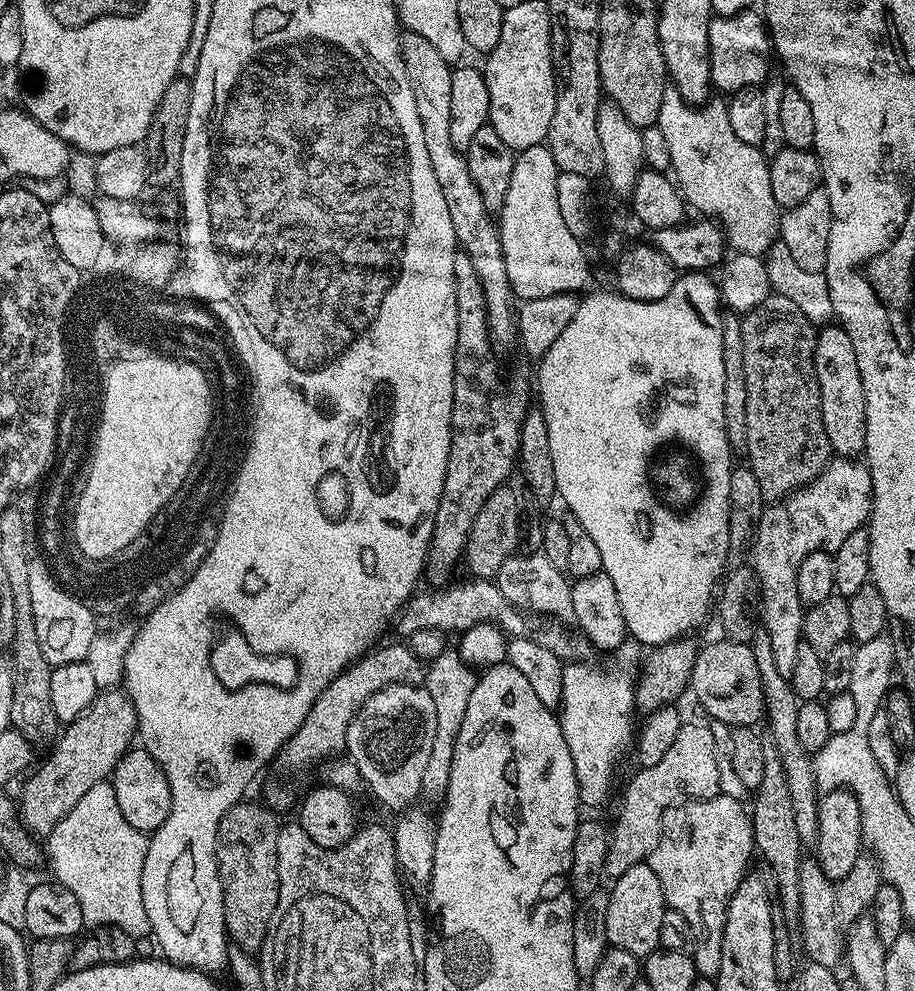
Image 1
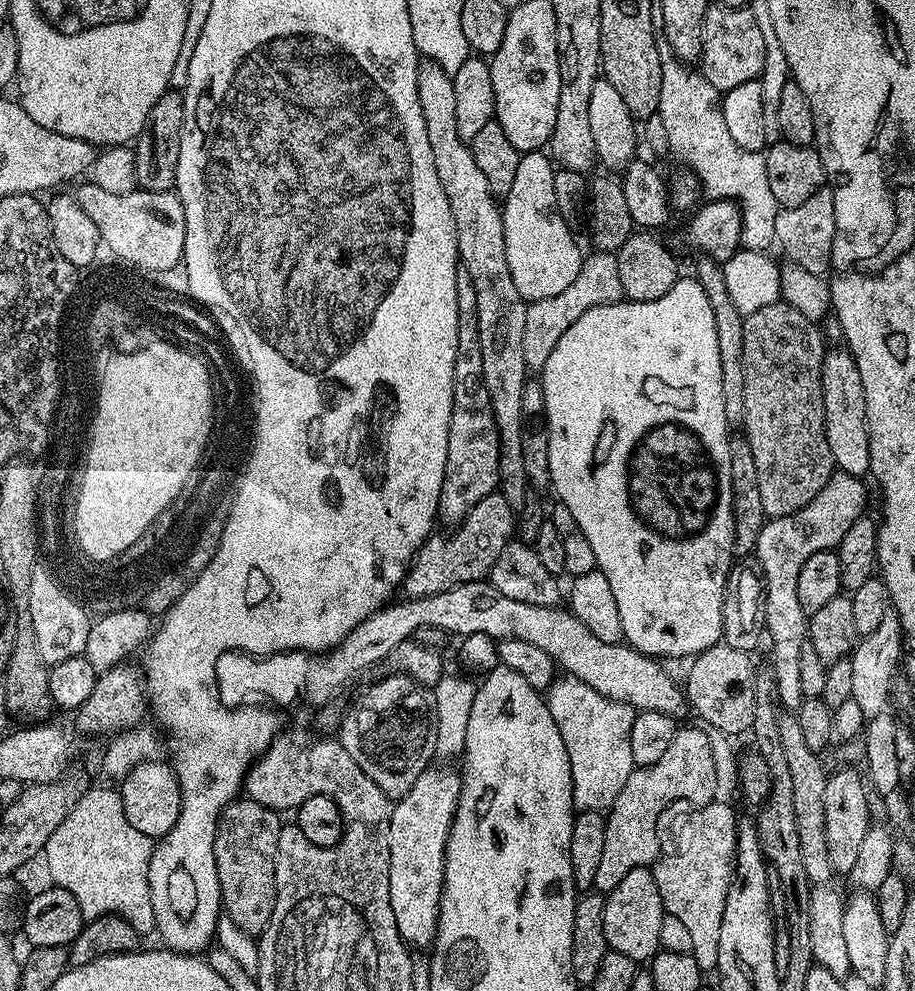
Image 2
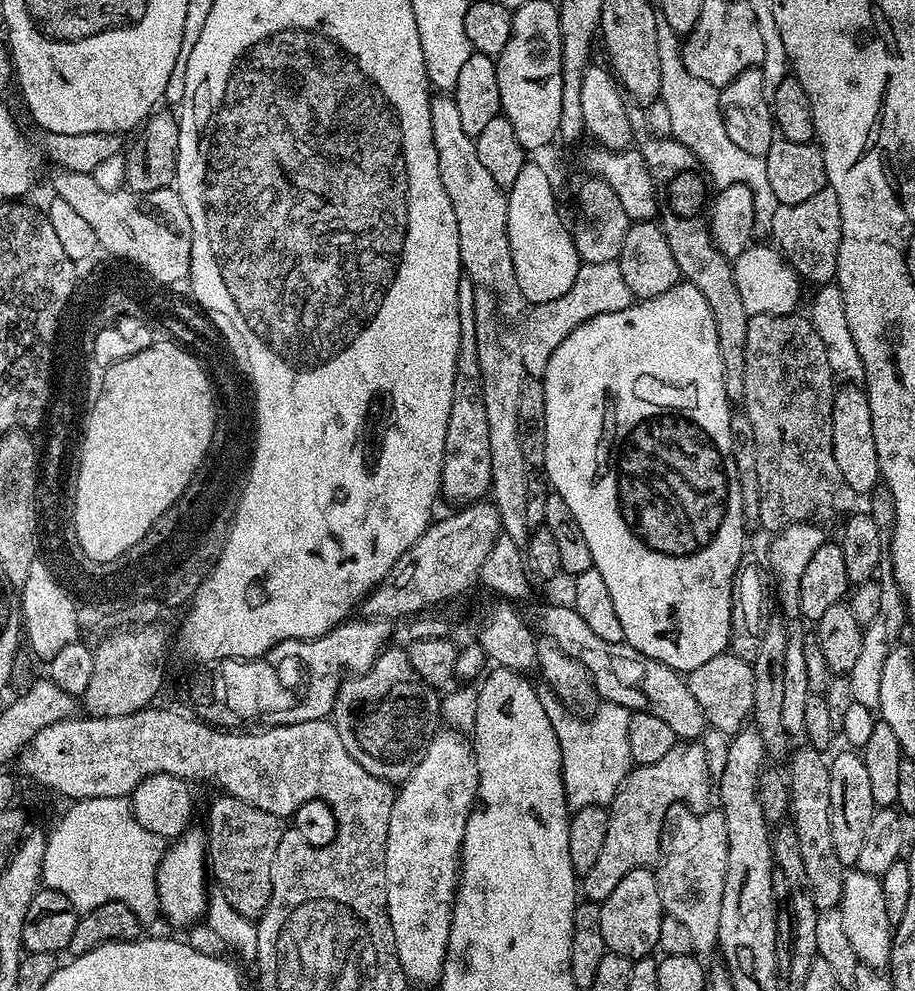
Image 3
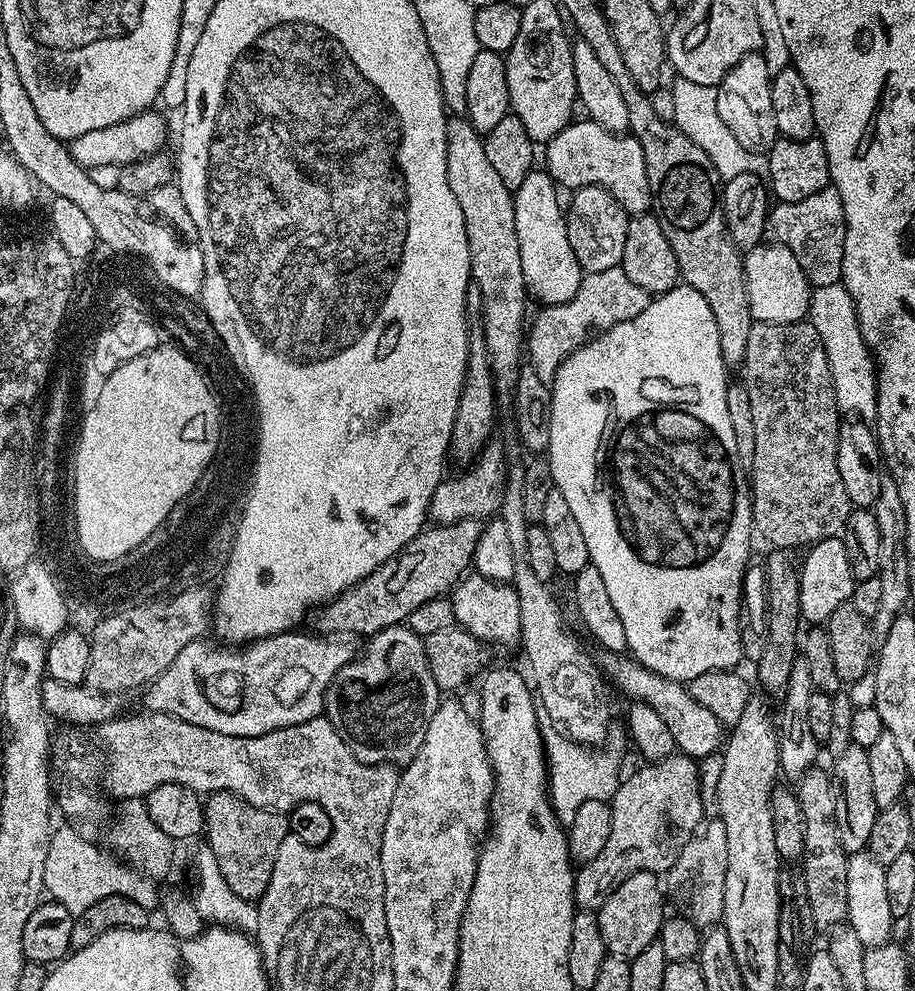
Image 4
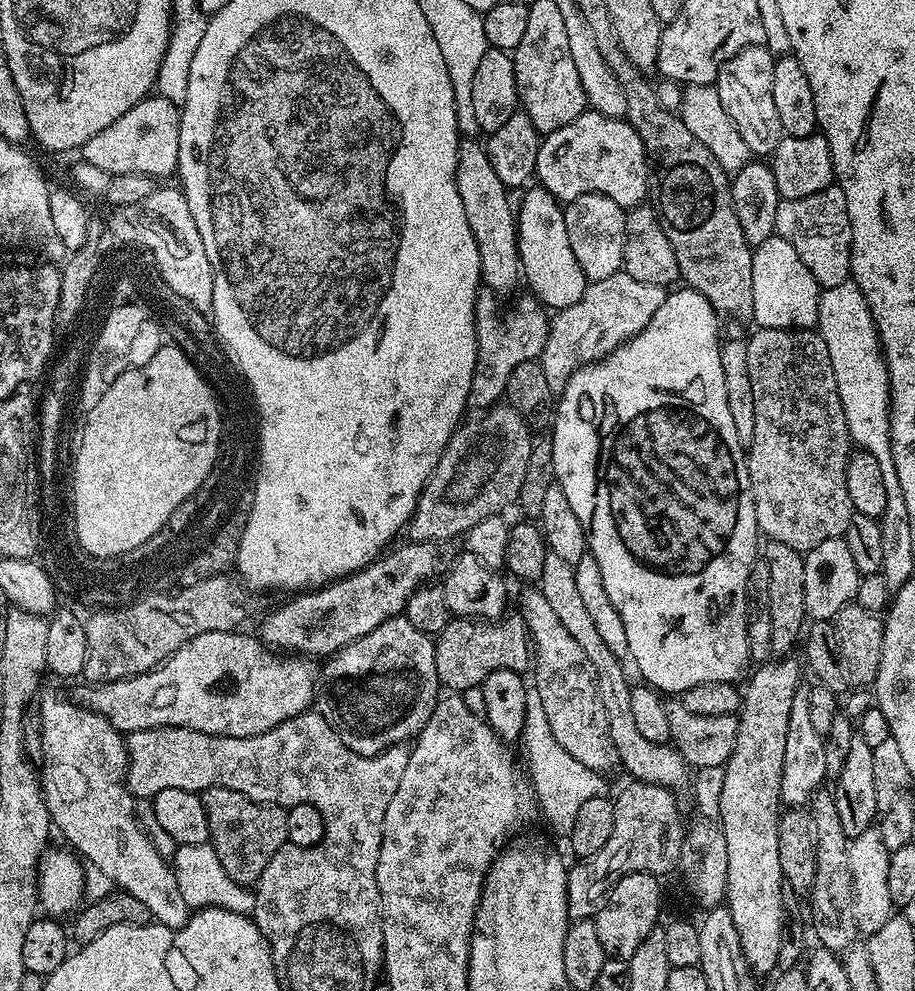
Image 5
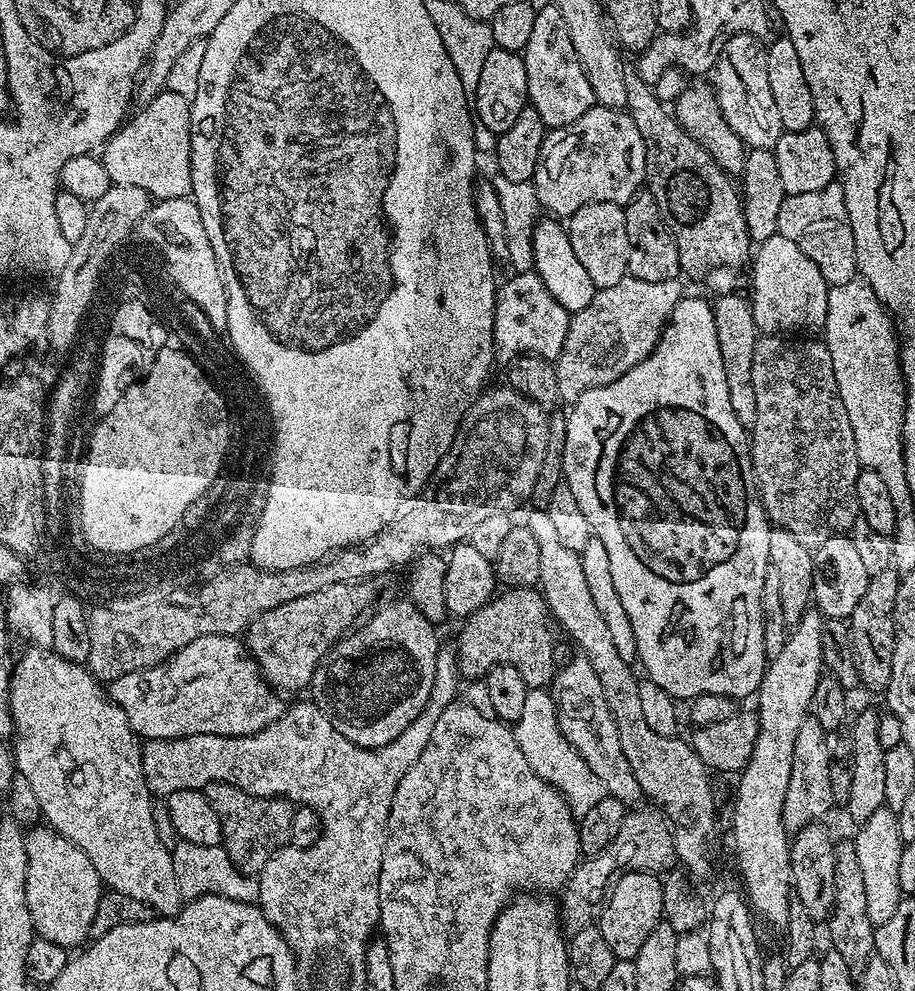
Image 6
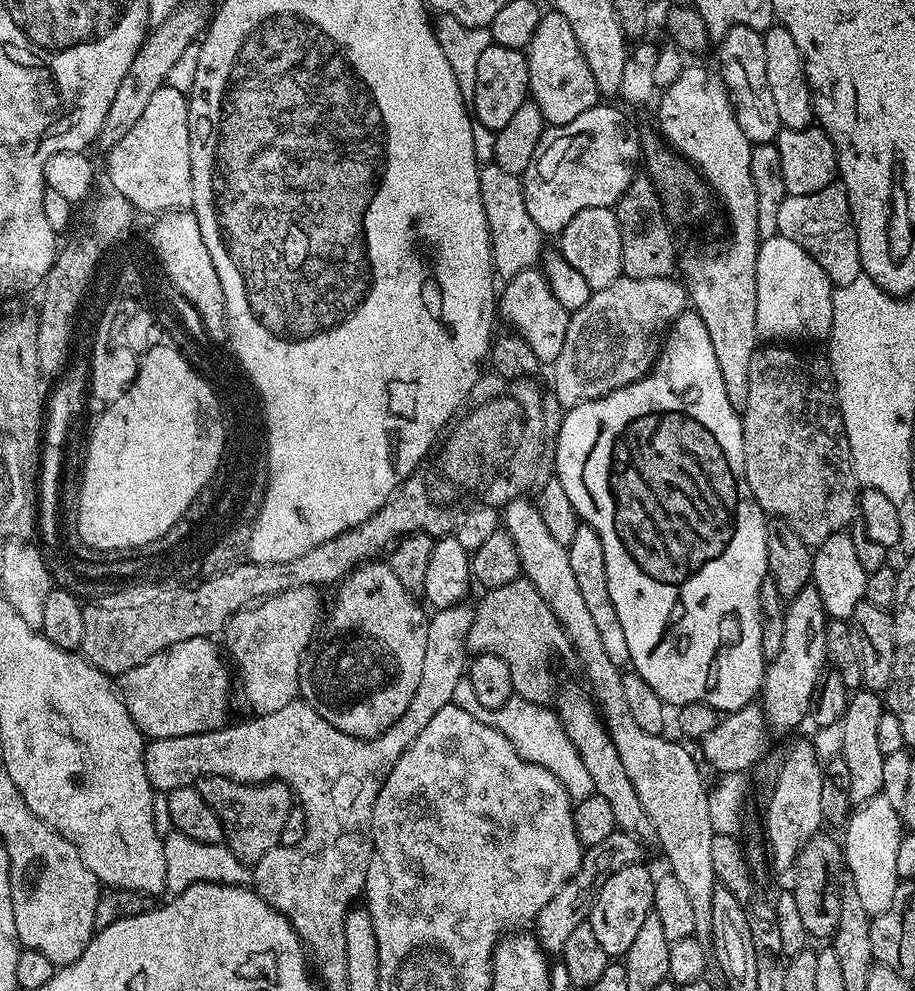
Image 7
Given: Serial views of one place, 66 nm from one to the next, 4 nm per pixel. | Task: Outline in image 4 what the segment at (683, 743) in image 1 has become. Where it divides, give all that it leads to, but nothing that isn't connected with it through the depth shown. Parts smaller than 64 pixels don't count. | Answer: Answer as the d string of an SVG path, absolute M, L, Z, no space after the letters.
M673 754L643 766L645 768L638 769L633 776L625 775L612 795L610 838L606 841L606 847L599 852L598 858L575 869L574 898L577 909L596 912L630 874L667 874L682 847L681 841L668 840L672 828L691 833L699 829L705 819L704 796L700 793L701 769L693 757Z

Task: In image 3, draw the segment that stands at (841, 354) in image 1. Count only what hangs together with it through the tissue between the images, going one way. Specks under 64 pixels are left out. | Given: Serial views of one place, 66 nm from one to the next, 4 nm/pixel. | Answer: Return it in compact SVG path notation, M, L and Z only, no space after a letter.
M840 386L835 389L832 398L832 445L834 446L834 462L838 462L838 474L845 489L852 492L871 494L881 483L878 466L878 450L874 446L874 422L870 422L870 402L868 393L860 386Z

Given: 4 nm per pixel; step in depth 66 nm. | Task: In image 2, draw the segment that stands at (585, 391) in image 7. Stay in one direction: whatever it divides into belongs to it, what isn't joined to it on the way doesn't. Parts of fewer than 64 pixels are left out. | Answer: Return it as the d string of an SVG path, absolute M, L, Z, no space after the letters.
M589 251L581 259L578 278L562 290L562 294L550 294L548 298L534 300L528 304L526 310L526 323L522 334L522 358L526 358L526 366L529 370L543 370L546 366L546 358L554 354L554 346L558 346L558 338L586 314L599 304L618 304L625 299L622 290L622 281L618 275L618 262L615 252Z

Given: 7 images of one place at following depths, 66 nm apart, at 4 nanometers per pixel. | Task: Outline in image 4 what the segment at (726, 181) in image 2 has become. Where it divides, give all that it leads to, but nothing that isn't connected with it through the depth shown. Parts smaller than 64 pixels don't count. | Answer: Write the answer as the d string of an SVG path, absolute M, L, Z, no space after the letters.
M673 79L670 84L671 92L674 96L674 116L675 127L690 138L702 149L706 157L713 163L714 170L717 171L721 181L730 178L738 178L738 174L753 172L762 177L768 174L768 157L759 152L746 150L734 134L730 134L730 129L726 127L726 122L722 122L722 117L718 115L718 98L716 97L716 88L710 86L698 86L698 82L689 80Z

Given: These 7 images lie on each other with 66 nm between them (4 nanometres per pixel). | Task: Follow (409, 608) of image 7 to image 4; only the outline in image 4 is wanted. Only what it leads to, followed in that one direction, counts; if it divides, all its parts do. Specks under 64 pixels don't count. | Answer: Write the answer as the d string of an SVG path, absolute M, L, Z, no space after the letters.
M397 626L395 628L383 628L381 632L375 632L367 641L368 644L363 645L362 651L357 655L356 659L351 660L346 666L342 666L338 670L338 674L330 682L327 694L324 695L323 715L334 726L334 730L338 730L338 734L342 738L342 742L346 742L346 746L356 755L364 764L391 764L393 766L403 766L411 762L418 754L418 750L422 746L422 742L426 738L426 730L430 726L430 718L434 718L434 714L438 710L442 693L439 686L434 682L434 674L430 674L428 669L428 655L424 652L424 641L418 634L414 634L406 626Z

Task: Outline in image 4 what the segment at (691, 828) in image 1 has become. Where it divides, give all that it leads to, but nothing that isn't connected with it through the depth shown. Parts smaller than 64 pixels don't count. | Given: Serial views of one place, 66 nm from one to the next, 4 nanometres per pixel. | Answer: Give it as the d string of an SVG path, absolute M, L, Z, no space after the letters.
M718 818L710 820L691 837L693 840L689 844L685 843L681 847L674 866L670 866L666 874L666 892L671 903L673 900L680 907L677 908L679 915L694 922L701 930L719 925L724 919L724 887L728 861L726 826L722 826Z

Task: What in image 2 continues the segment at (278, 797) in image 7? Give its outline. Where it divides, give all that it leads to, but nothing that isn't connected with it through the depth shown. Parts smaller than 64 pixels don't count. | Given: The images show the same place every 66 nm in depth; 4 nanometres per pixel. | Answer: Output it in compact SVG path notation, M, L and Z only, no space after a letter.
M237 798L216 817L214 866L218 900L225 917L252 937L259 937L274 914L276 901L276 847L282 827L281 813L247 798Z

